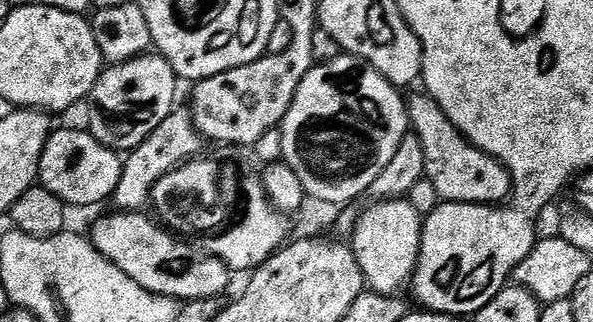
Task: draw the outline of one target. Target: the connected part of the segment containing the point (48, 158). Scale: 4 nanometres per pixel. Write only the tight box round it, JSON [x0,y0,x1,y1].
[39,128,123,208]

